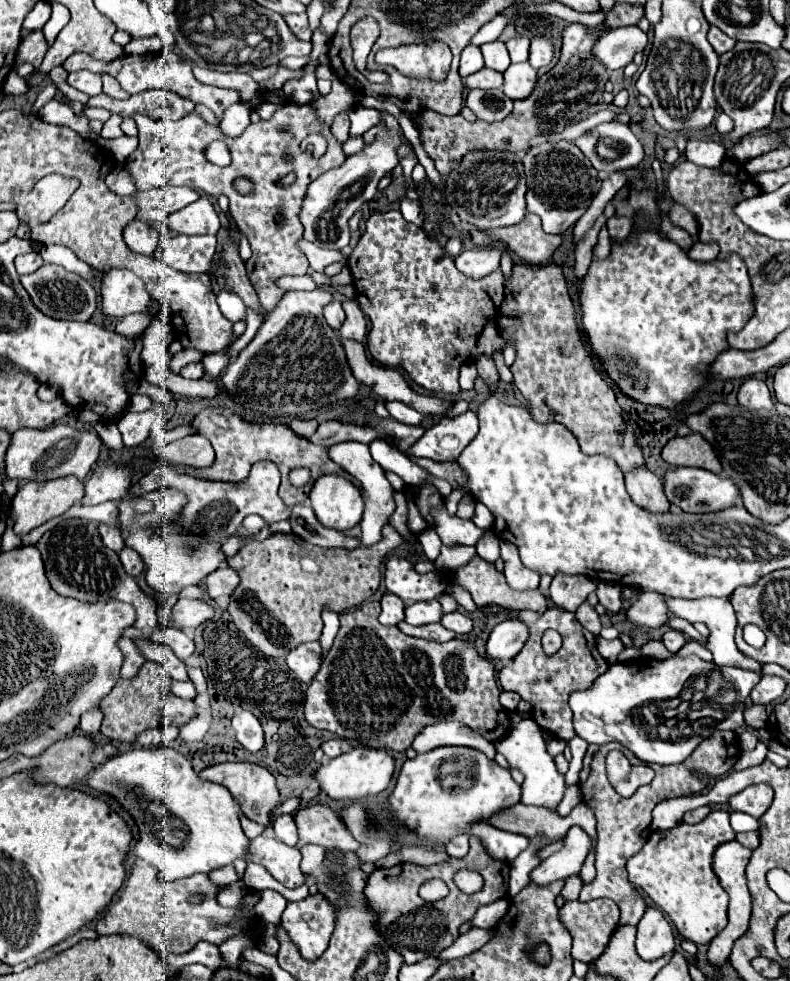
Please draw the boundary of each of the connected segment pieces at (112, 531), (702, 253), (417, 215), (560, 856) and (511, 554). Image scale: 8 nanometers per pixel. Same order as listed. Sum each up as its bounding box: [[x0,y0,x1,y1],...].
[[99,524,125,552],[689,242,717,262],[401,198,423,226],[529,826,591,886],[501,540,539,590]]

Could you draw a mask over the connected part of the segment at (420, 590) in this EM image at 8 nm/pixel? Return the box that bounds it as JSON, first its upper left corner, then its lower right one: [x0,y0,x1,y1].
[385,556,445,602]

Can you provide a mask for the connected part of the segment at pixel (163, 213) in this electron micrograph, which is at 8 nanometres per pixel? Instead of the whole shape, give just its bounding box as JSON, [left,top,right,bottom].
[133,186,199,222]

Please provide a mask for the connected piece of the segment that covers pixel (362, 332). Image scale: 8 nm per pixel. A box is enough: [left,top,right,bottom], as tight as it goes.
[339,302,367,342]

